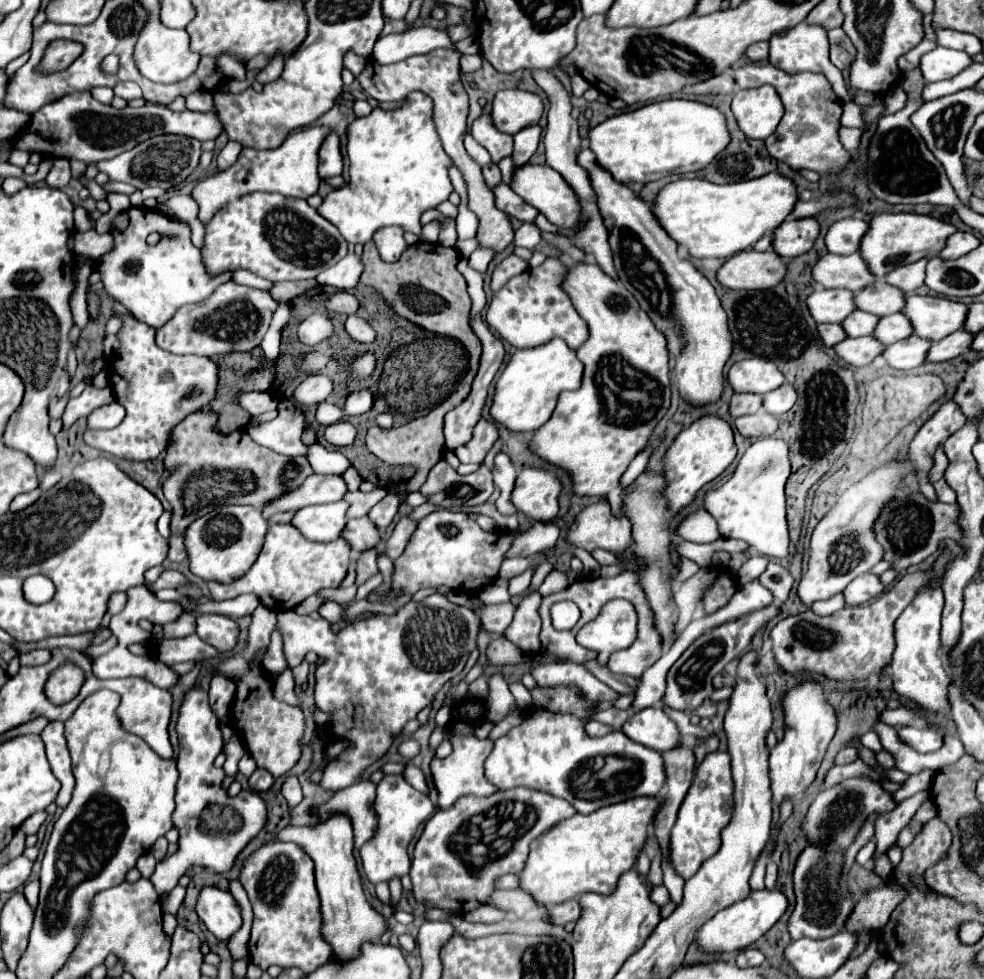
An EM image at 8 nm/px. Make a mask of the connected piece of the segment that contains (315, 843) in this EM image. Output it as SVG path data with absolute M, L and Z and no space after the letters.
M332 816L324 824L296 828L286 826L280 830L274 840L280 842L296 842L300 844L310 858L314 860L316 870L316 886L320 894L320 914L322 914L322 936L332 946L334 958L338 962L352 960L360 956L360 948L366 942L378 942L380 936L386 932L386 918L376 912L364 896L360 874L354 860L354 836L352 824L346 816Z

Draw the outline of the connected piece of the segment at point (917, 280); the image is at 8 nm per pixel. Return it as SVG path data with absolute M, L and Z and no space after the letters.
M924 258L924 260L918 260L916 264L908 264L908 266L896 268L886 276L886 282L896 286L896 288L902 288L904 292L912 292L912 290L916 290L916 288L920 288L924 284L926 262L928 260Z

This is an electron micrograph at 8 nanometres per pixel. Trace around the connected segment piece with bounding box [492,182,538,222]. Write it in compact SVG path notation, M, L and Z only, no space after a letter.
M498 184L492 188L494 198L496 198L496 208L500 208L504 214L508 214L510 218L518 218L522 222L534 222L538 210L530 204L526 204L520 196L516 196L516 192L512 192L512 188L508 184Z

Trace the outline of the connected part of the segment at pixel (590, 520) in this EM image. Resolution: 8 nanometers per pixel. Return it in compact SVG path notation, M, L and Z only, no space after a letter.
M608 502L592 504L576 516L576 522L566 534L566 540L572 546L584 548L588 552L594 548L604 548L618 554L632 546L630 520L624 514L614 518Z

